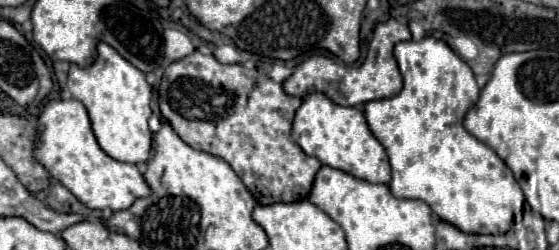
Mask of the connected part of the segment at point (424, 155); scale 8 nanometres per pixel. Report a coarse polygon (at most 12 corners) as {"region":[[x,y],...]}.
{"region":[[444,40],[400,42],[364,108],[392,194],[504,234],[525,200],[462,126],[480,94]]}

